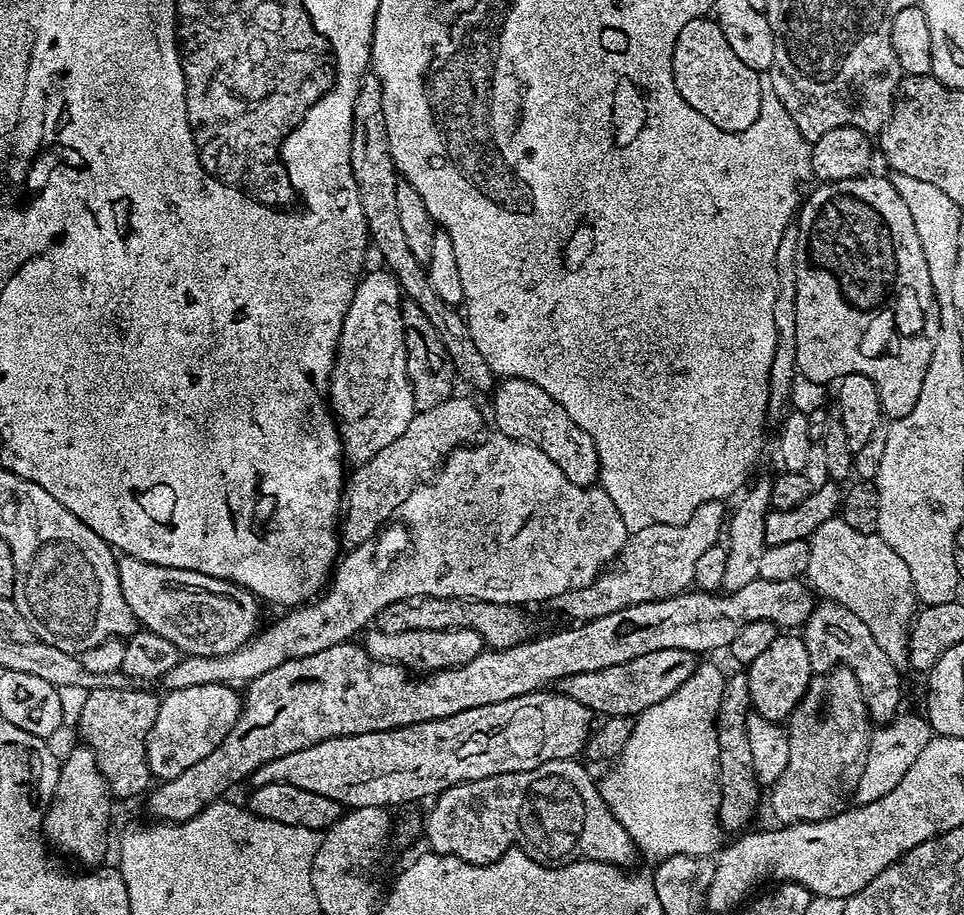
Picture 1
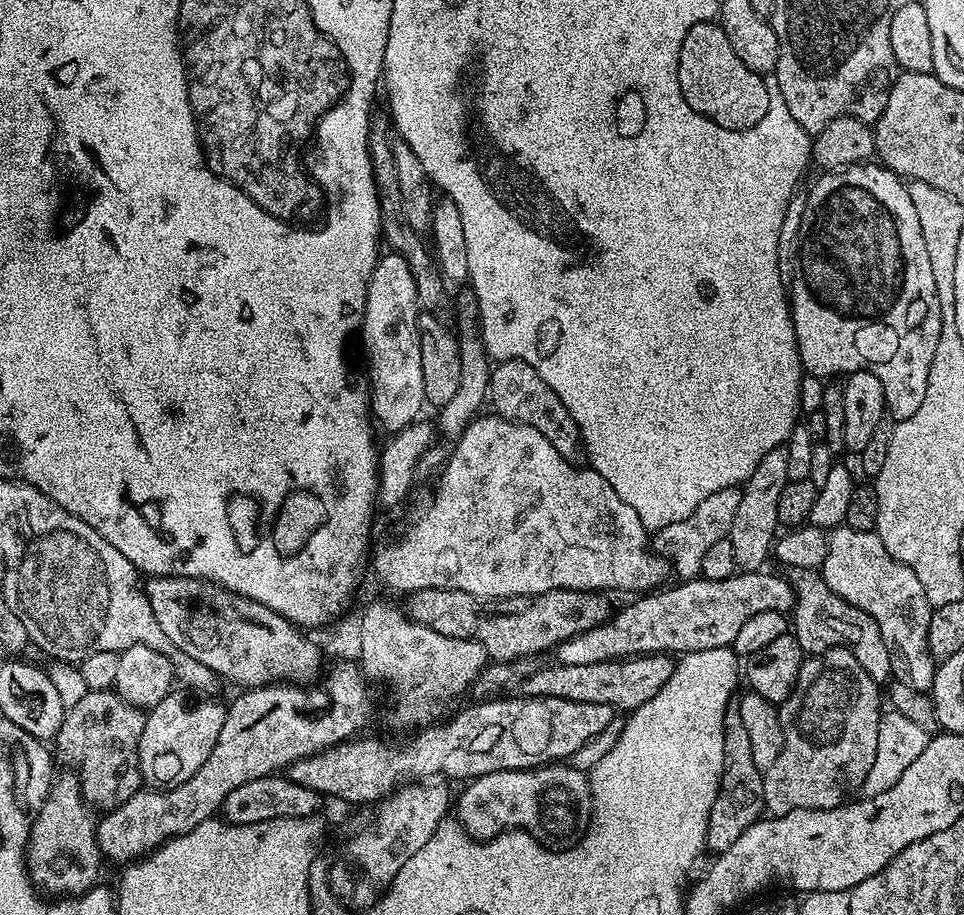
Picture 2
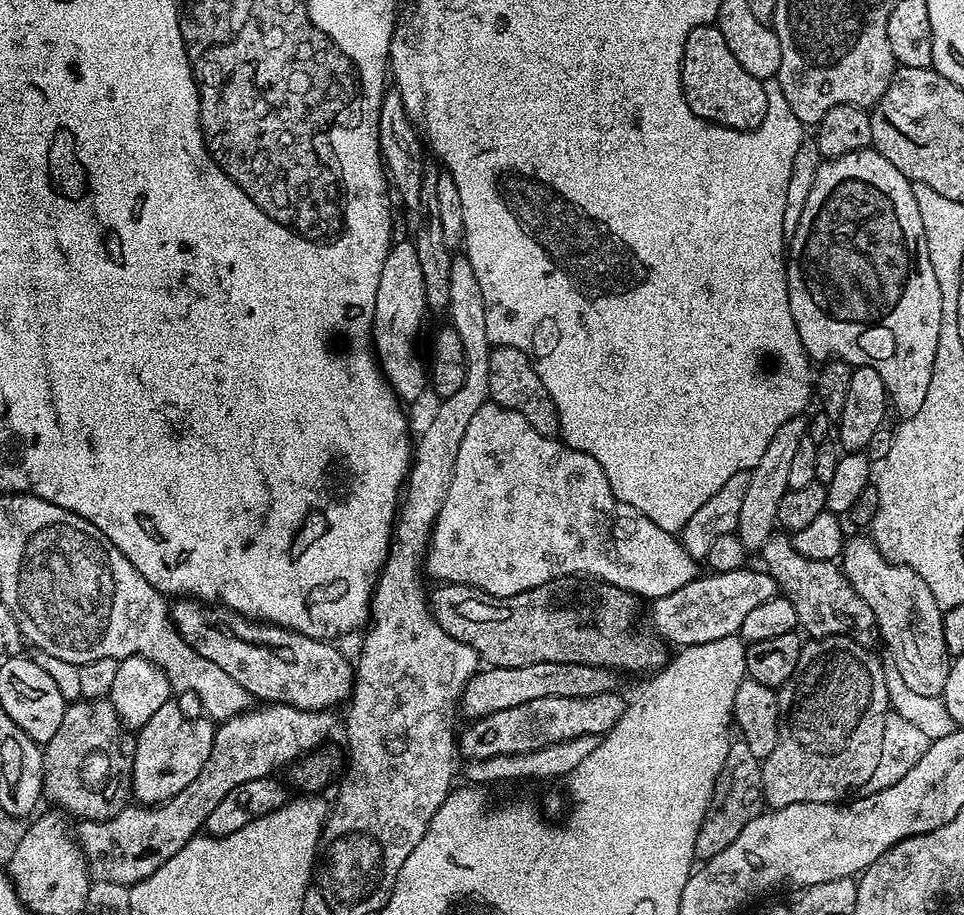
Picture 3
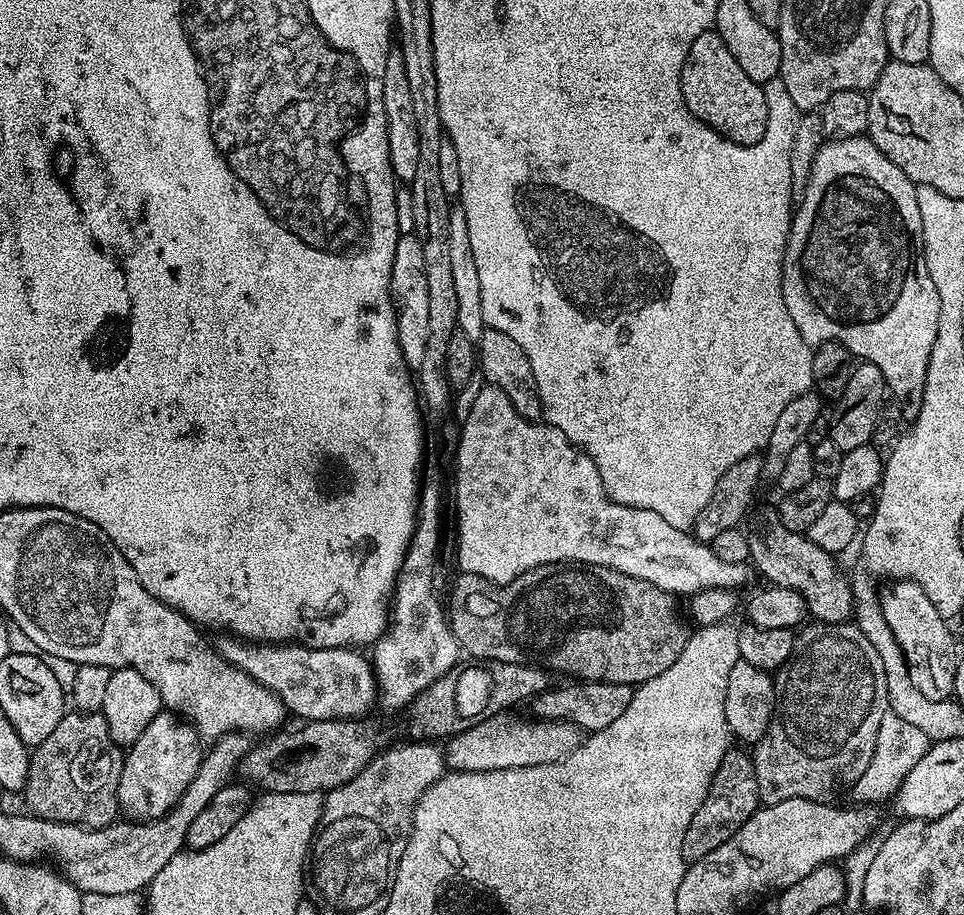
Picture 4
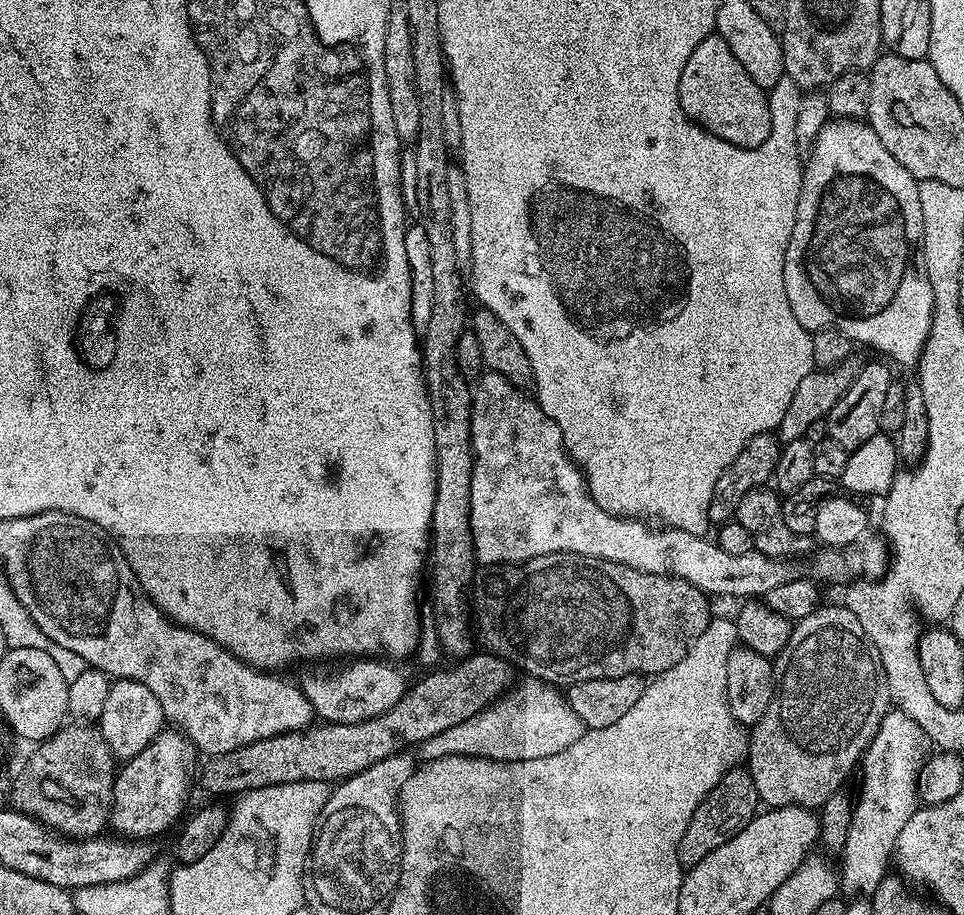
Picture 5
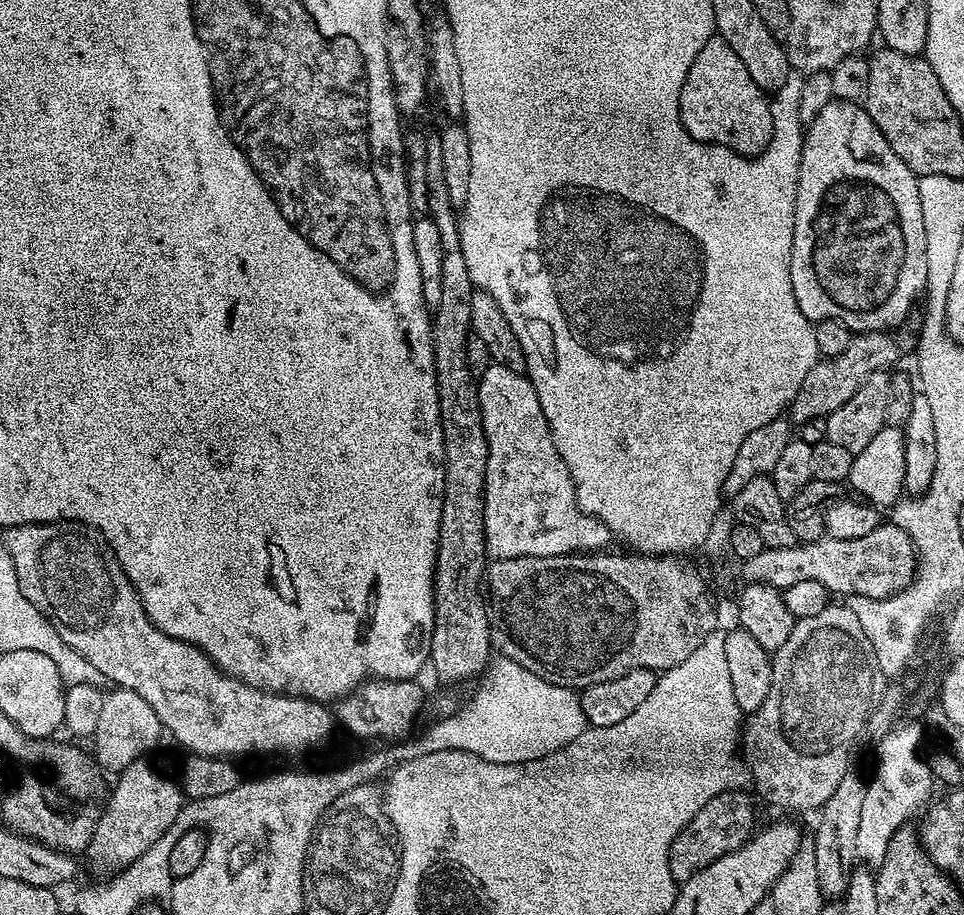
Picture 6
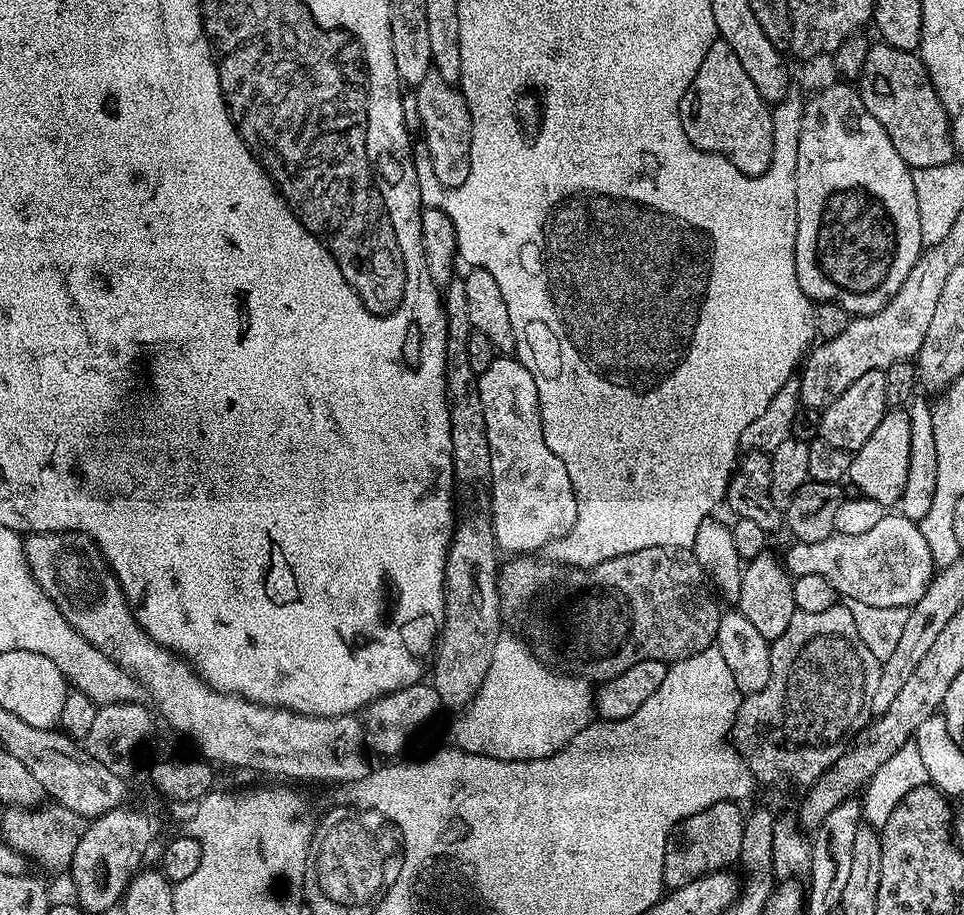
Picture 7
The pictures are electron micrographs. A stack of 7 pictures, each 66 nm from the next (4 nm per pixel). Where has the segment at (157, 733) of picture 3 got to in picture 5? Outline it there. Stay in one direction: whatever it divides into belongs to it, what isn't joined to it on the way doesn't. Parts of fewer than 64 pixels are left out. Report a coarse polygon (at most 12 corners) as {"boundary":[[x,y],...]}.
{"boundary":[[159,732],[123,761],[111,831],[148,842],[185,815],[198,753]]}

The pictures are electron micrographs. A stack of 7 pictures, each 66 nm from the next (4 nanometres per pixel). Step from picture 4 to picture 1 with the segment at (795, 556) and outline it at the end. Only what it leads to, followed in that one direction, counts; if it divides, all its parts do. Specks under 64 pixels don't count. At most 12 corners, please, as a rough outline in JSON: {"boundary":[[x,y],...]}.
{"boundary":[[824,600],[802,635],[813,673],[849,668],[869,717],[901,711],[900,676],[870,626]]}

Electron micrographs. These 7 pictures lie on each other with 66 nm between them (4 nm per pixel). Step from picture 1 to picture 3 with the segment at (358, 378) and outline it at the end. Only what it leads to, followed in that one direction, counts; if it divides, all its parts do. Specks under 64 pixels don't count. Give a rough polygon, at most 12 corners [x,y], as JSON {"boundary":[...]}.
{"boundary":[[411,239],[382,262],[374,348],[401,401],[426,392],[426,282]]}

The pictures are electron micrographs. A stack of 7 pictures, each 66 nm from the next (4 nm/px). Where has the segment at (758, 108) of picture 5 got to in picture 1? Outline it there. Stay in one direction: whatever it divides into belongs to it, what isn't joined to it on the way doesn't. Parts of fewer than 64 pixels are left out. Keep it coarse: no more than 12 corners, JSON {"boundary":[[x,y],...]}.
{"boundary":[[715,19],[672,45],[678,94],[724,132],[760,116],[761,73]]}

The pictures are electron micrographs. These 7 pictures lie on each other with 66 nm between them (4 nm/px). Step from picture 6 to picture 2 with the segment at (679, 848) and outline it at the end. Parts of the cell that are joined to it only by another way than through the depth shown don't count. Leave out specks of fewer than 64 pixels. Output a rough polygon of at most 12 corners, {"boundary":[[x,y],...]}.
{"boundary":[[739,703],[724,711],[724,772],[707,851],[730,850],[765,815]]}

